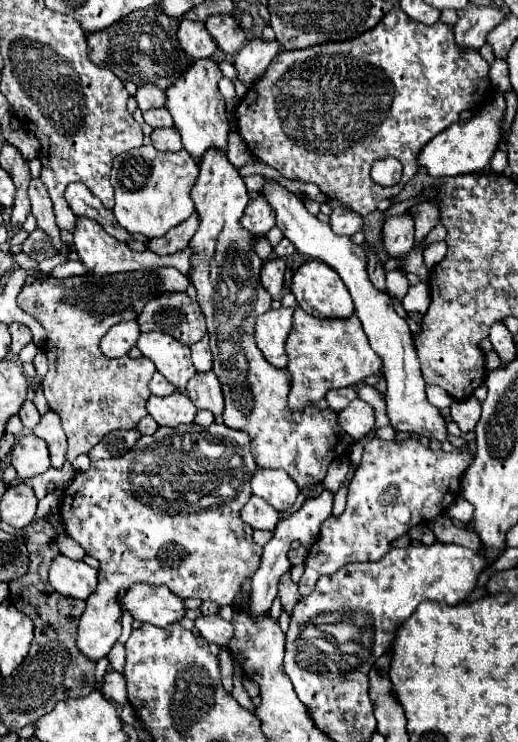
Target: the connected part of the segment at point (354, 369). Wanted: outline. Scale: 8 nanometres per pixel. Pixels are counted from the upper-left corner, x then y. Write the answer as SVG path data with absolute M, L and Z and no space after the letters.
M297 307L285 349L289 355L287 369L293 383L289 393L289 407L293 411L301 411L313 401L321 401L329 389L357 385L363 377L375 375L383 367L381 357L369 347L357 315L347 319L317 319Z

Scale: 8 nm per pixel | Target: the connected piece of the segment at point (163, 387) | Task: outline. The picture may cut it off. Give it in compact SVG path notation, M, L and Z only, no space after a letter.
M161 373L153 375L149 389L151 389L153 395L171 395L171 393L175 393L175 387Z

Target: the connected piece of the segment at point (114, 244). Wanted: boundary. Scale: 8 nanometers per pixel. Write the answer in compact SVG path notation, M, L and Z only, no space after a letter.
M77 217L75 221L75 229L73 229L73 243L75 243L75 251L81 257L81 263L93 273L93 275L111 275L111 273L127 273L127 271L151 271L151 269L159 269L159 267L175 267L177 271L181 271L183 275L189 275L193 271L193 263L191 263L191 247L185 247L173 255L157 255L149 249L145 251L133 251L127 247L127 243L113 239L109 233L105 233L105 229L101 229L97 225L97 221L89 219L89 217Z

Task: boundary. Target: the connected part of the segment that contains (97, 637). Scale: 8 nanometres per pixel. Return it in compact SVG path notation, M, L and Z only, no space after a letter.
M195 423L159 427L153 435L141 437L123 457L93 461L87 471L73 477L61 501L61 517L67 533L87 551L87 555L101 563L97 589L87 599L87 607L77 627L77 649L89 661L107 657L121 635L121 609L117 607L121 589L125 591L133 583L167 585L171 593L181 599L197 597L201 601L231 605L241 591L243 579L255 573L263 547L253 541L253 529L245 527L239 517L241 507L251 497L249 479L257 469L249 451L249 441L247 433L217 423L207 429L201 429Z

